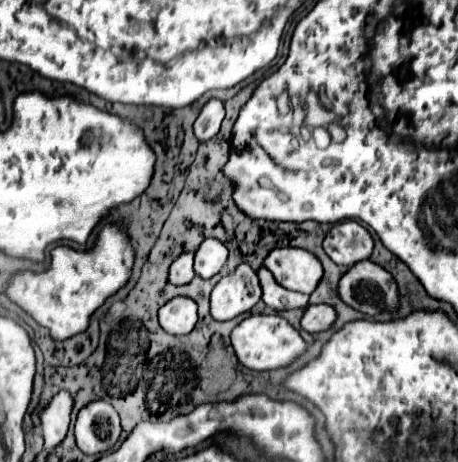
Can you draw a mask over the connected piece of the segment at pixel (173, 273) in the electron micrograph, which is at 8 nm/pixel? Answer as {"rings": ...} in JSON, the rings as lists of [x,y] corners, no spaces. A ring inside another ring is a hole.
{"rings":[[[182,252],[170,266],[170,282],[176,286],[182,286],[194,278],[194,252]]]}

